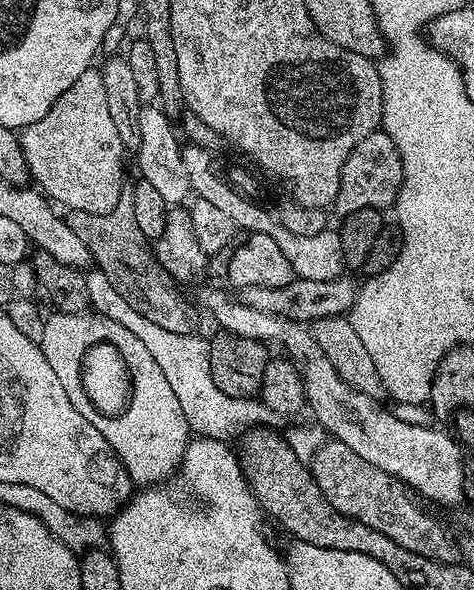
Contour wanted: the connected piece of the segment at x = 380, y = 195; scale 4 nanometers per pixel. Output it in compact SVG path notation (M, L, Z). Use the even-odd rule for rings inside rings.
M379 128L373 130L344 160L344 168L340 172L340 190L336 192L336 200L332 207L333 213L345 216L352 212L360 212L360 208L372 208L373 210L389 211L398 199L400 184L404 176L402 157L385 130Z

